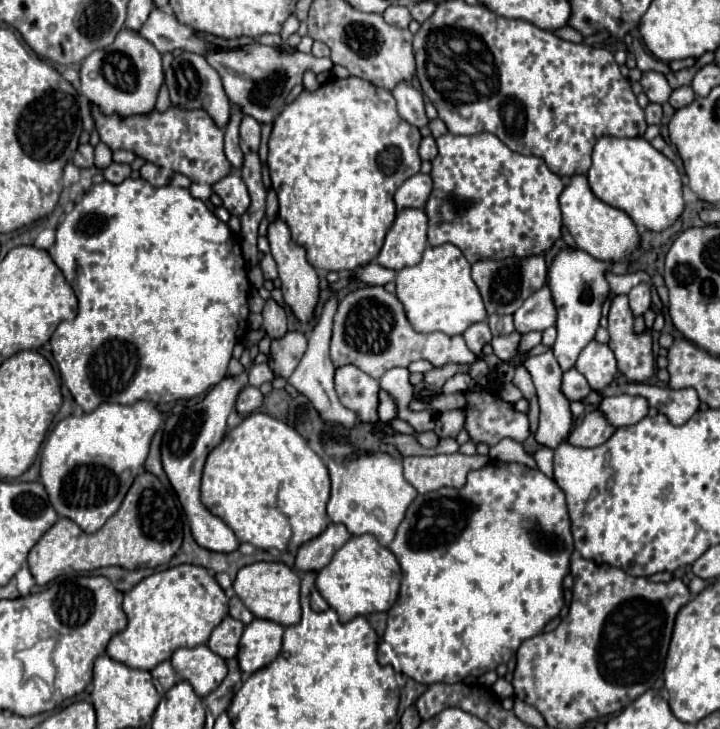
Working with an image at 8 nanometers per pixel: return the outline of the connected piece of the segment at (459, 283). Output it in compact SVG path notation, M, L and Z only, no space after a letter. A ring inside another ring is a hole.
M450 243L426 247L418 265L400 269L396 275L396 297L402 301L408 321L420 333L442 331L446 335L460 335L472 323L486 321L488 317L478 287L470 277L470 263Z

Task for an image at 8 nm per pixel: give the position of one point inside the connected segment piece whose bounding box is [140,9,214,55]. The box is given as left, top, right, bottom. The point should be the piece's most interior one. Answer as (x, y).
(163, 30)

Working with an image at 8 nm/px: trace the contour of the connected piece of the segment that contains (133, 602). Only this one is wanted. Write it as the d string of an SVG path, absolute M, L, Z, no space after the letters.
M176 565L152 573L134 585L124 593L122 607L128 617L128 627L110 639L106 653L128 667L150 671L170 659L178 647L204 645L212 629L228 615L228 597L204 567Z

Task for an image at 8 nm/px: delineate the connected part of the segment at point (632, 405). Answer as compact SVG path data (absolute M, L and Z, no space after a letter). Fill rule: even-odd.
M618 395L618 397L604 397L598 405L598 411L604 413L610 425L614 427L626 427L634 425L648 413L648 403L644 397L630 397L630 395Z

